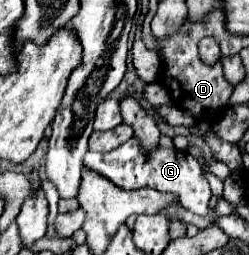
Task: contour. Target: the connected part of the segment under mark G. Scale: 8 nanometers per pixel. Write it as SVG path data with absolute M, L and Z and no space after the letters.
M131 138L123 146L111 150L111 152L105 152L105 154L87 152L85 154L85 166L99 172L105 178L109 178L121 190L137 190L137 188L149 186L149 188L155 188L159 192L173 192L179 196L181 206L185 210L191 210L193 214L201 214L201 216L213 216L215 214L215 210L209 208L212 194L205 176L201 174L201 164L189 152L157 148L153 156L145 156L139 142L135 138Z

